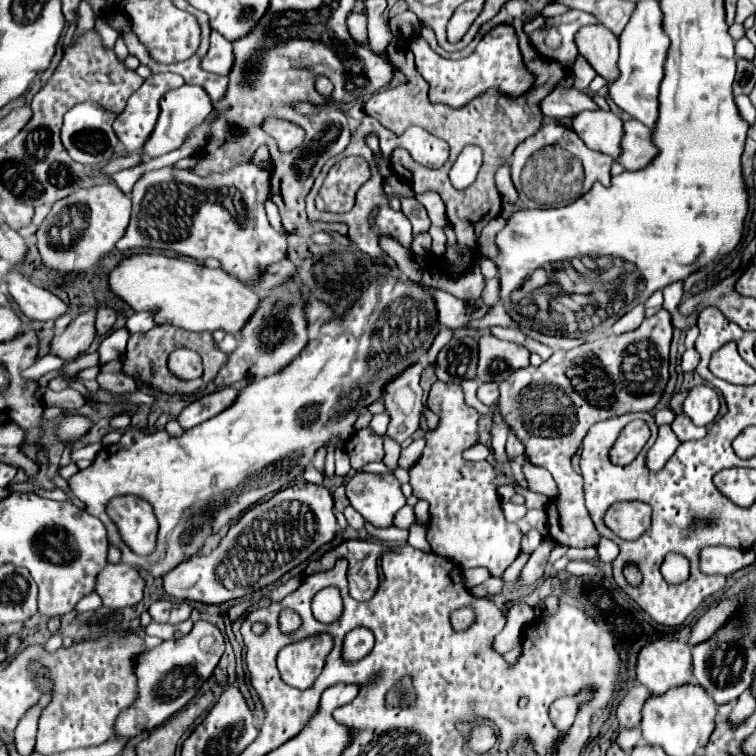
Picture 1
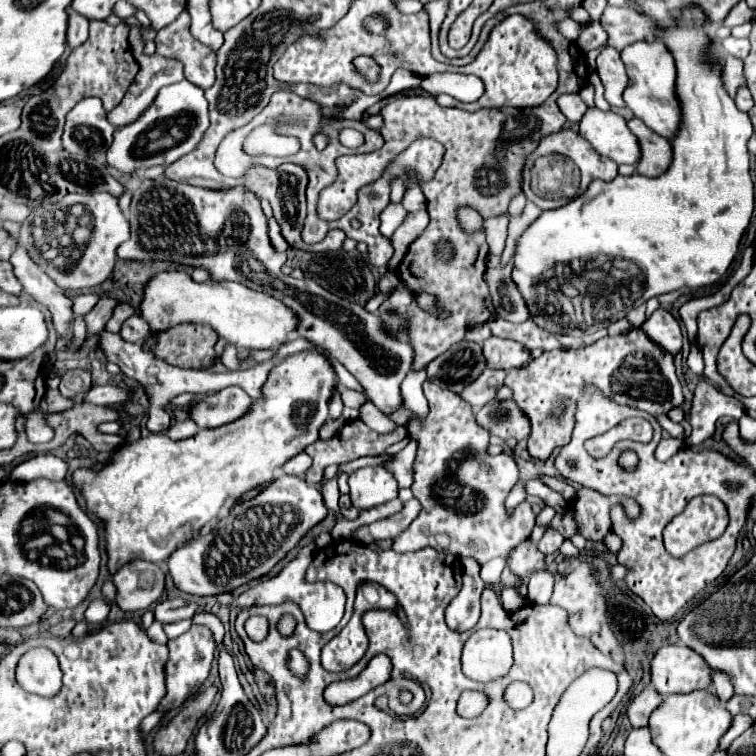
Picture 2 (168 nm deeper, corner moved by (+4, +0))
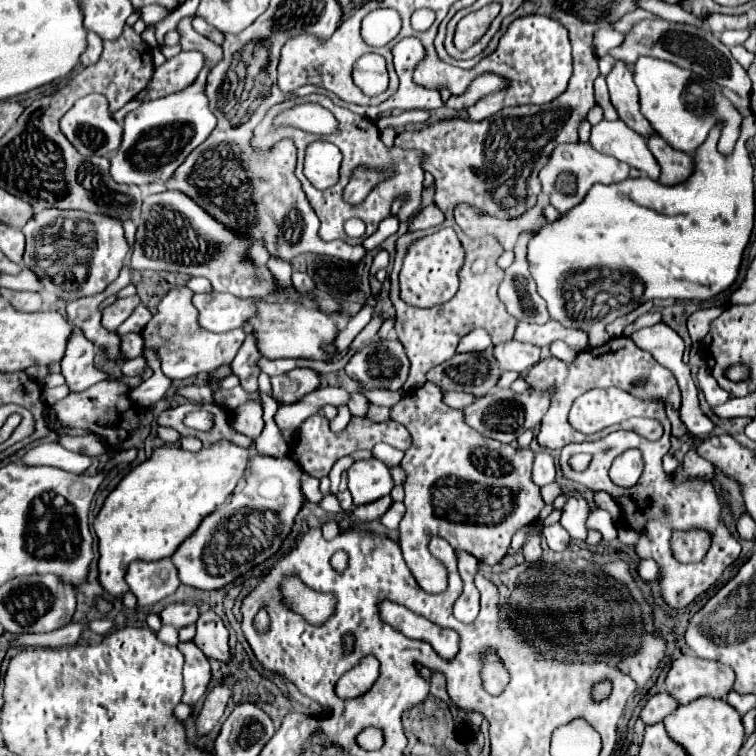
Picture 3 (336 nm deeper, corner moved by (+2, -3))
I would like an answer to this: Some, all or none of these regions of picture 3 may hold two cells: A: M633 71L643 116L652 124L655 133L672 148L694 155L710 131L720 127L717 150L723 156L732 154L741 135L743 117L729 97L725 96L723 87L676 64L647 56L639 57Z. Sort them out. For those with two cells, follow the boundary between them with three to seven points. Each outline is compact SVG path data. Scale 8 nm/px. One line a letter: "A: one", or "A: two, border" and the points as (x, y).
A: one

